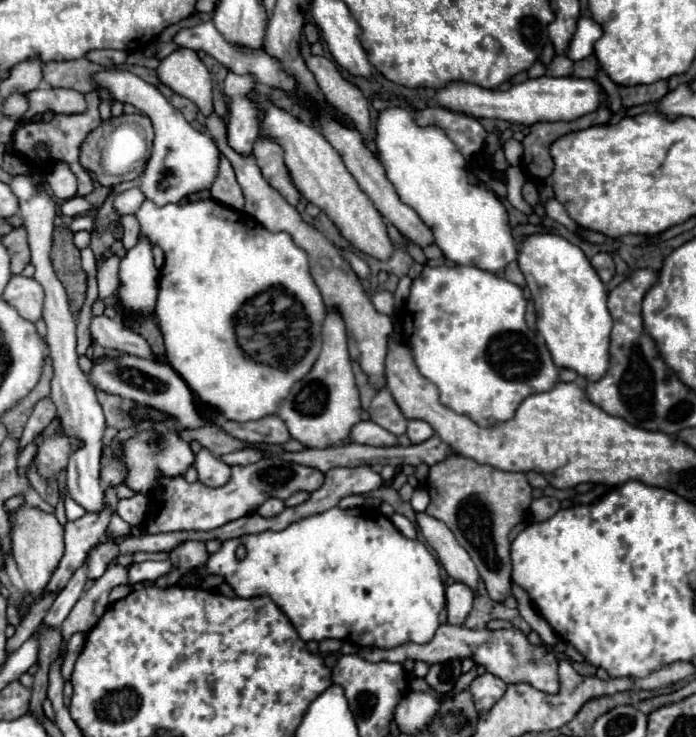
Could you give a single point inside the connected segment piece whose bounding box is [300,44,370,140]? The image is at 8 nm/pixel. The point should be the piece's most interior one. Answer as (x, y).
(345, 96)

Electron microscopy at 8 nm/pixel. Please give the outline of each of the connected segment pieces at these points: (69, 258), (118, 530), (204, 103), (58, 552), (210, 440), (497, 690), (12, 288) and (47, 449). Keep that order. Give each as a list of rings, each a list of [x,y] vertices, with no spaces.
[[[56,236],[52,246],[52,266],[68,292],[70,310],[78,316],[86,298],[86,272],[80,268],[80,250],[74,248],[70,238]]]
[[[112,512],[112,518],[110,518],[108,530],[106,530],[108,538],[112,538],[112,540],[116,540],[116,538],[124,538],[124,536],[128,536],[130,532],[132,532],[132,526],[126,524],[126,522],[118,516],[118,512]]]
[[[178,48],[170,56],[166,56],[156,74],[164,86],[168,86],[174,94],[192,100],[204,116],[212,110],[212,80],[204,62],[198,58],[194,50]]]
[[[22,506],[16,510],[14,520],[14,536],[12,536],[12,552],[18,562],[18,570],[26,584],[26,592],[32,598],[40,598],[44,594],[46,584],[50,582],[50,574],[58,568],[58,562],[64,554],[64,528],[56,520],[54,514],[46,514],[32,506]]]
[[[206,426],[206,428],[198,428],[198,430],[182,430],[180,436],[190,442],[190,440],[198,440],[202,446],[206,446],[214,456],[224,456],[236,450],[246,448],[246,442],[240,442],[232,436],[228,436],[220,426]]]
[[[486,672],[482,676],[476,676],[474,682],[470,684],[470,692],[474,698],[474,706],[480,714],[488,712],[494,702],[498,702],[498,698],[502,698],[502,694],[506,692],[506,682],[502,682],[498,676]]]
[[[12,276],[2,298],[18,310],[18,314],[30,322],[36,322],[42,318],[42,302],[44,302],[44,290],[34,278],[26,276]]]
[[[62,434],[62,436],[50,436],[44,438],[44,442],[38,446],[38,452],[34,456],[38,464],[38,472],[44,478],[56,478],[60,470],[68,464],[68,456],[74,448],[78,448],[80,442]]]

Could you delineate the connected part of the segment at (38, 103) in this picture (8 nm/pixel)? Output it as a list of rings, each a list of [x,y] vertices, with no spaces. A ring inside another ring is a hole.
[[[50,86],[36,88],[28,94],[28,100],[30,100],[30,108],[24,114],[24,122],[46,110],[62,112],[62,114],[78,114],[86,110],[84,94],[70,88],[50,88]]]

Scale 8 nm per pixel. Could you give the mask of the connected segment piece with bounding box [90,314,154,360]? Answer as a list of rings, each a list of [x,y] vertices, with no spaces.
[[[106,314],[94,316],[90,324],[90,336],[102,348],[120,350],[146,360],[154,358],[152,346],[140,334],[130,330],[120,318],[110,318]]]

